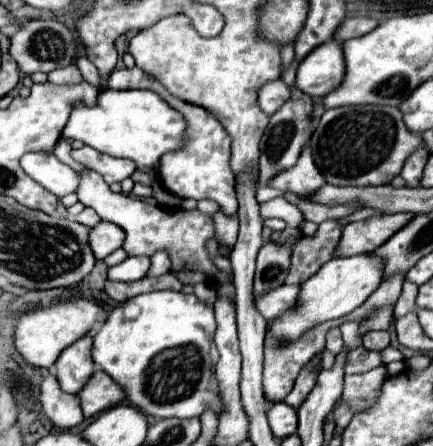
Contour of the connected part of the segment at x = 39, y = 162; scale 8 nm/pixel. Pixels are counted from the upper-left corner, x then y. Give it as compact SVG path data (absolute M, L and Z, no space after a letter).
M27 153L21 159L23 171L41 183L47 191L55 193L57 197L65 197L75 193L79 187L79 175L65 163L61 163L55 155L47 153Z

